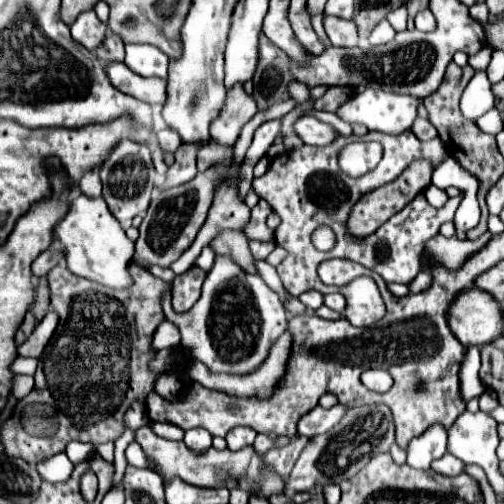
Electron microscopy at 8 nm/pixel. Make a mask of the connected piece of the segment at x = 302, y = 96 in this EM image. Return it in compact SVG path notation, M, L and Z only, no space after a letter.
M291 81L288 84L288 91L290 91L290 96L294 97L298 104L302 104L311 99L308 87L297 81Z

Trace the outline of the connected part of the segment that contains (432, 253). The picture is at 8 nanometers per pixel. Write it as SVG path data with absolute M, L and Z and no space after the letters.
M486 231L484 235L480 235L474 241L470 241L470 239L458 239L456 235L454 237L444 237L444 235L438 233L434 239L430 239L426 243L424 257L440 261L448 269L458 269L472 253L476 253L478 249L482 249L490 241L490 237L492 237L490 231Z

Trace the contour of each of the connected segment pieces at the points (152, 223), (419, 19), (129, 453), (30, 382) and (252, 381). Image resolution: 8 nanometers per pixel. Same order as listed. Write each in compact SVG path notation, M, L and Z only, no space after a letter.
M208 169L200 175L196 175L190 183L178 185L172 189L164 189L150 201L148 213L140 225L140 237L136 239L136 251L132 257L132 263L148 269L150 265L160 265L160 267L170 267L196 239L196 233L206 221L212 197L214 197L214 187L220 177L218 169Z
M426 9L426 11L420 11L416 15L416 29L418 31L434 31L436 27L436 21L434 21L434 15Z
M134 441L134 443L130 443L128 447L126 447L126 461L128 461L128 465L134 465L134 467L148 467L148 459L146 459L146 455L144 455L144 451L140 449L140 445Z
M16 375L16 377L14 377L12 395L14 395L16 399L26 397L32 389L34 389L34 377L30 377L30 375Z
M286 331L270 349L268 359L250 375L246 377L234 377L234 375L216 375L208 371L206 365L200 361L194 361L190 365L190 379L212 389L212 391L224 391L234 397L256 397L266 399L274 387L278 387L278 379L286 375L286 359L290 359L290 333Z

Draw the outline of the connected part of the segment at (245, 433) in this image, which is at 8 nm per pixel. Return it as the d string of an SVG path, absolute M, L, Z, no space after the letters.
M236 427L234 431L230 431L230 435L226 435L228 441L228 449L242 449L246 445L252 445L256 437L256 431L250 427Z

